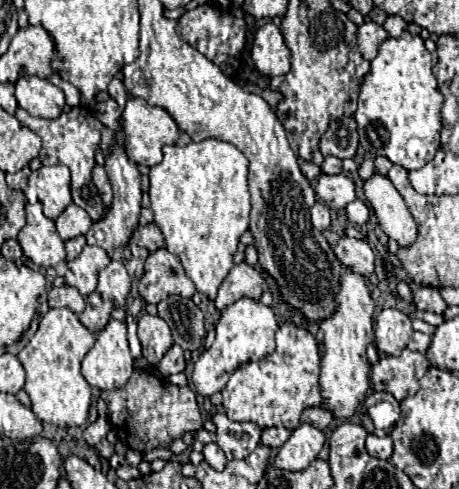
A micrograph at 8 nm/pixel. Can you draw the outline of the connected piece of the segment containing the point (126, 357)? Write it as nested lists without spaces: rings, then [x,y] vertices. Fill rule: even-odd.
[[[110,321],[98,335],[94,347],[82,361],[82,377],[100,391],[112,391],[124,387],[130,379],[134,359],[128,349],[126,323]]]

